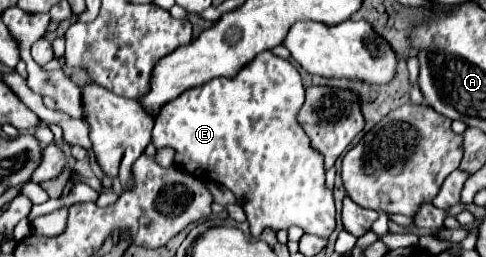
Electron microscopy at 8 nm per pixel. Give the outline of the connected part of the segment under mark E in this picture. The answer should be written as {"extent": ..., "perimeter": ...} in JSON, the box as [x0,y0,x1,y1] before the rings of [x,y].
{"extent":[152,52,336,238],"perimeter":[[[262,52],[258,54],[250,64],[246,64],[234,78],[214,78],[210,80],[208,84],[204,86],[198,86],[198,88],[190,88],[186,92],[182,92],[178,98],[170,100],[168,104],[164,104],[160,108],[160,114],[156,118],[156,124],[154,124],[154,132],[152,132],[152,144],[156,148],[160,146],[172,146],[176,150],[176,164],[180,168],[184,168],[186,172],[198,176],[200,180],[212,180],[216,184],[222,184],[226,188],[230,188],[236,196],[244,196],[246,198],[246,204],[244,204],[244,212],[248,216],[248,224],[250,224],[250,232],[254,236],[258,236],[264,228],[272,228],[272,230],[288,230],[290,226],[300,226],[304,232],[308,234],[314,234],[314,236],[322,236],[322,238],[328,238],[336,226],[336,206],[334,206],[334,198],[332,194],[328,194],[328,188],[326,188],[326,182],[324,182],[324,164],[322,164],[322,156],[310,146],[310,140],[308,136],[302,132],[302,126],[298,124],[298,112],[304,104],[304,86],[302,86],[302,78],[298,74],[298,68],[272,54],[272,52]]]}

